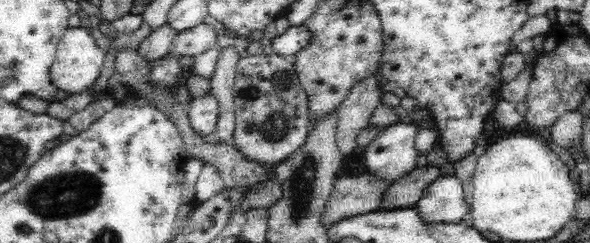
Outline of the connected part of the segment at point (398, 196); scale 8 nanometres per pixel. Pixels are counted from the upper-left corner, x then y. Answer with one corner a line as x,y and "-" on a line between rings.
432,164
424,168
417,166
414,170
408,171
386,189
382,204
377,210
402,210
414,207
438,176
440,176
440,168

